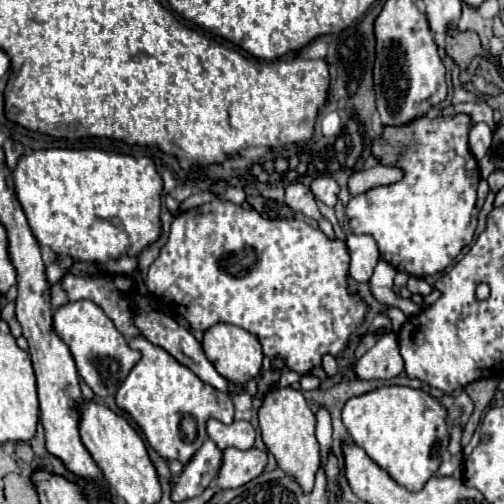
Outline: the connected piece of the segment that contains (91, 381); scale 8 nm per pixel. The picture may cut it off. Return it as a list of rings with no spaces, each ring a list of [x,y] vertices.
[[[92,300],[68,302],[66,306],[58,308],[54,312],[52,326],[54,326],[54,332],[68,344],[72,358],[76,362],[78,374],[94,390],[98,398],[114,396],[118,386],[126,380],[128,372],[140,360],[140,352],[128,346],[126,338],[114,328],[112,320]]]

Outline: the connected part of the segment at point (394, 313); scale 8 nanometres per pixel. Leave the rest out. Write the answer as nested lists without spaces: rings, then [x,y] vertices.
[[[389,307],[384,311],[384,314],[388,316],[392,322],[392,329],[394,332],[398,333],[402,326],[407,322],[408,318],[404,315],[404,313],[398,308]]]

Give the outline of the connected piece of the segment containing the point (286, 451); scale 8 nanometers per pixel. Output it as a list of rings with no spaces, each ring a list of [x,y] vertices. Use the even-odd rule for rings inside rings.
[[[278,388],[272,390],[266,398],[262,408],[258,410],[260,416],[260,430],[262,440],[266,448],[272,452],[272,456],[278,462],[278,468],[282,468],[286,474],[290,474],[302,488],[304,494],[310,494],[314,488],[314,478],[320,468],[320,448],[318,440],[314,436],[316,428],[316,416],[310,410],[308,402],[304,400],[300,390],[292,388]]]

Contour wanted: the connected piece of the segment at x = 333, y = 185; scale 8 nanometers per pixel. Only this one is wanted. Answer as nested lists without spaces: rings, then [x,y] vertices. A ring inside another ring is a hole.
[[[320,176],[316,178],[312,184],[310,184],[314,196],[318,200],[322,200],[326,206],[336,206],[338,202],[338,192],[340,192],[340,186],[334,178],[328,178],[328,176]]]

